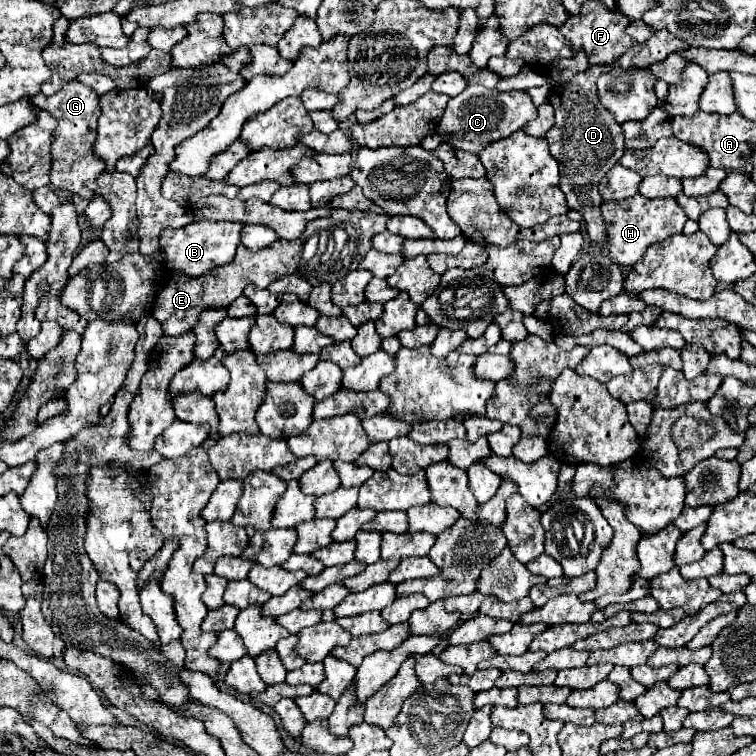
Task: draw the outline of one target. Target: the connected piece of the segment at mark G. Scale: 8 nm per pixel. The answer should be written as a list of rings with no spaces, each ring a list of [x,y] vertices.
[[[73,81],[51,97],[45,97],[43,93],[39,93],[31,101],[35,103],[35,107],[49,111],[59,121],[57,129],[53,131],[53,141],[51,141],[51,155],[53,155],[51,183],[53,183],[53,187],[71,191],[85,199],[91,199],[95,193],[93,193],[93,189],[87,187],[83,177],[95,179],[105,171],[105,163],[99,163],[91,151],[93,139],[97,137],[97,119],[101,115],[99,95],[91,87],[87,87],[79,81]]]

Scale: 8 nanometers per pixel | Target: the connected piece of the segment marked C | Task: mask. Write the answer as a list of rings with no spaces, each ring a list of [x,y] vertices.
[[[467,85],[463,93],[449,99],[445,113],[437,125],[437,133],[443,137],[443,141],[461,151],[479,153],[489,143],[505,139],[511,133],[523,129],[525,123],[533,121],[535,117],[537,109],[525,91],[501,93],[497,89],[487,89],[483,85]]]

